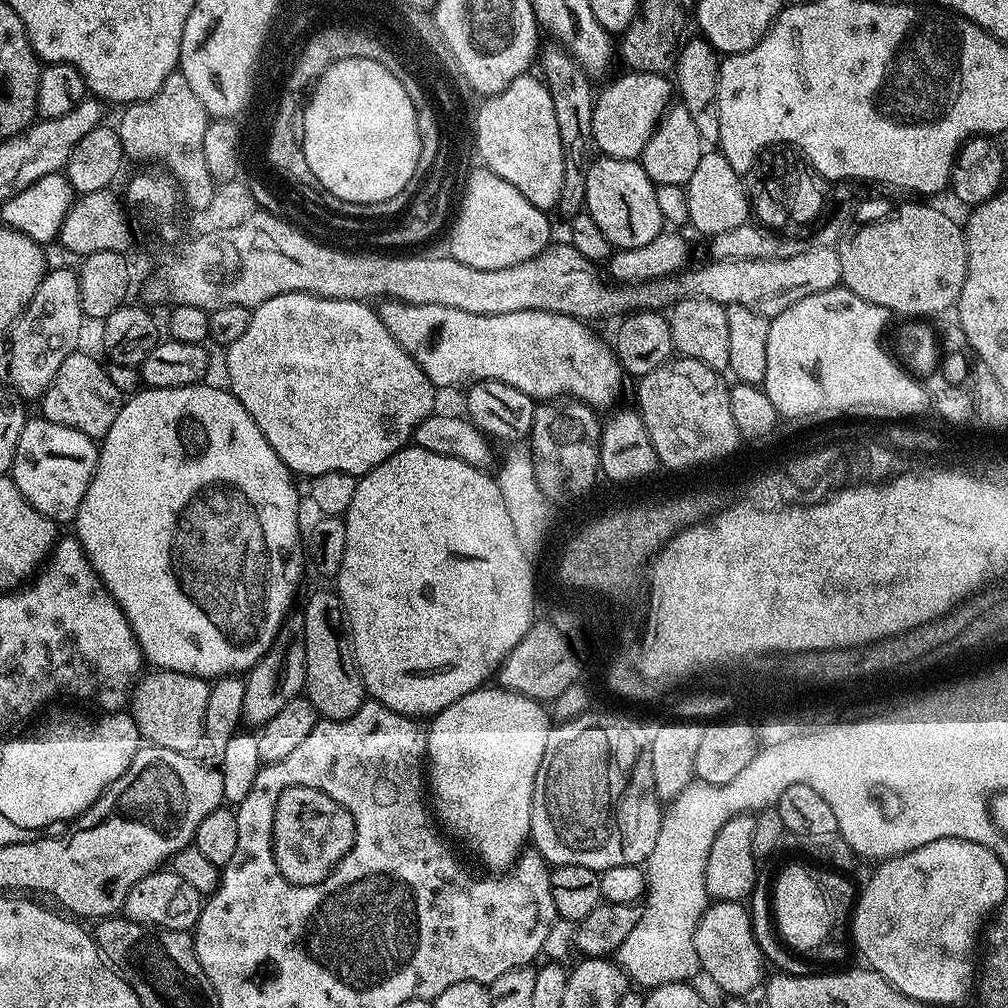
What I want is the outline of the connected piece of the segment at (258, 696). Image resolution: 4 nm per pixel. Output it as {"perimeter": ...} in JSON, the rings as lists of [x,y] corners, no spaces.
{"perimeter":[[[289,615],[282,622],[270,650],[262,654],[262,658],[249,668],[243,677],[246,686],[243,719],[255,726],[262,726],[286,706],[286,702],[297,699],[304,692],[306,682],[306,642],[304,641],[303,615]]]}

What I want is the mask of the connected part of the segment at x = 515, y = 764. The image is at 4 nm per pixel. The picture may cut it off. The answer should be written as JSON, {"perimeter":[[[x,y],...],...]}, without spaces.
{"perimeter":[[[499,686],[490,688],[478,688],[431,717],[427,729],[426,780],[439,823],[445,829],[448,827],[458,839],[468,839],[469,846],[486,863],[504,868],[515,863],[532,835],[534,782],[542,766],[542,754],[546,754],[550,723],[541,701],[531,700]]]}

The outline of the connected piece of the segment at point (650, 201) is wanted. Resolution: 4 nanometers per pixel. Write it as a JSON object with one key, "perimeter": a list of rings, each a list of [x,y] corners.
{"perimeter":[[[601,155],[593,159],[586,174],[584,208],[598,222],[602,234],[612,243],[613,249],[637,248],[654,242],[666,223],[655,198],[656,185],[636,160],[619,160]]]}

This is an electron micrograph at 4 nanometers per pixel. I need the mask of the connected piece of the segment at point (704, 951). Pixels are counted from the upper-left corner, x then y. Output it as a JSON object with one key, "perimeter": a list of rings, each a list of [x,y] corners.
{"perimeter":[[[735,900],[709,903],[694,930],[694,950],[698,950],[703,975],[708,975],[722,991],[728,992],[724,994],[732,998],[747,997],[747,992],[754,991],[756,983],[757,988],[761,983],[765,972],[764,956],[760,948],[762,944],[756,939],[747,907]]]}

